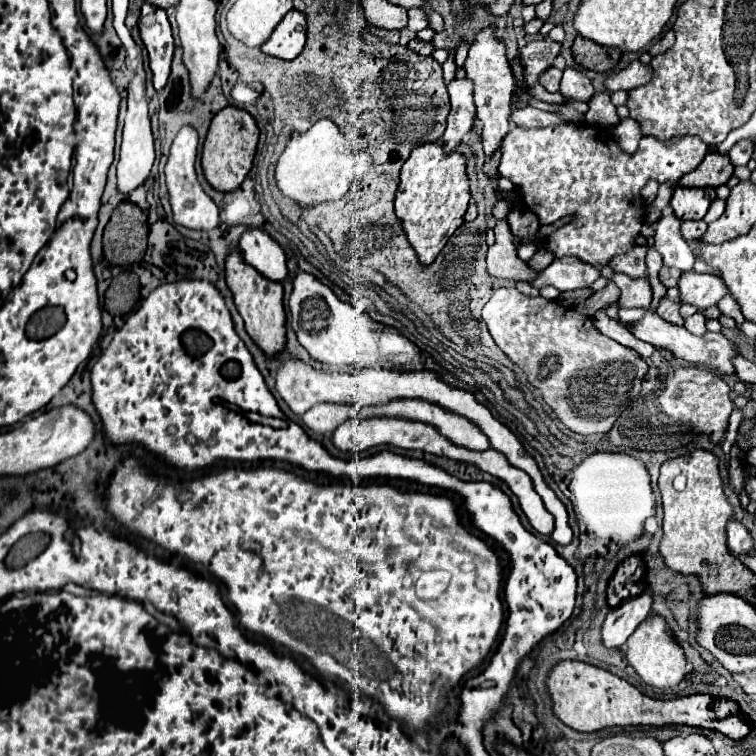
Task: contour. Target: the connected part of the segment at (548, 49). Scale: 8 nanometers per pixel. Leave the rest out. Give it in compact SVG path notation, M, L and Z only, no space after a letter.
M550 38L528 42L524 48L520 48L520 62L524 66L524 74L540 76L544 70L552 66L558 54L560 54L560 44Z

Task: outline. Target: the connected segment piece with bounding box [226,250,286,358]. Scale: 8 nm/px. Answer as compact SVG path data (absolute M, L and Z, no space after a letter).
M234 250L226 258L226 282L234 294L234 304L244 320L244 328L246 328L248 336L268 358L276 358L286 346L286 326L284 326L286 314L284 314L284 306L282 306L282 284L268 282L254 268L244 264L238 250Z

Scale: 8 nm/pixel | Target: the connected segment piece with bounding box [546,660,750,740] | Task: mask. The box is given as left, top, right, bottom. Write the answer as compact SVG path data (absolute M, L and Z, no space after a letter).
M564 660L550 668L546 678L546 688L552 698L552 712L558 720L576 732L596 732L608 726L666 726L666 724L686 724L696 728L708 728L726 734L732 740L742 740L750 726L740 714L736 702L726 698L712 698L704 694L684 696L676 700L654 700L638 692L626 680L590 666L586 662Z

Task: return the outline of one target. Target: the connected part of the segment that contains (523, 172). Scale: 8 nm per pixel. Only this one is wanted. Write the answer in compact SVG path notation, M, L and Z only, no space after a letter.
M586 122L532 130L512 126L502 140L498 172L514 182L526 208L538 216L542 226L554 224L564 216L572 218L566 226L548 234L538 248L550 250L556 258L576 256L596 270L602 270L614 256L626 254L626 250L636 244L644 220L644 184L656 180L658 184L668 182L674 188L706 154L708 144L692 136L670 144L664 144L654 136L642 138L638 150L628 156L612 136L598 132L596 126Z

